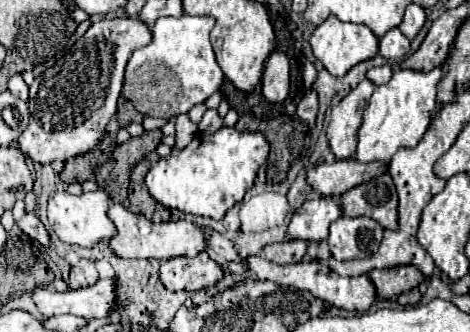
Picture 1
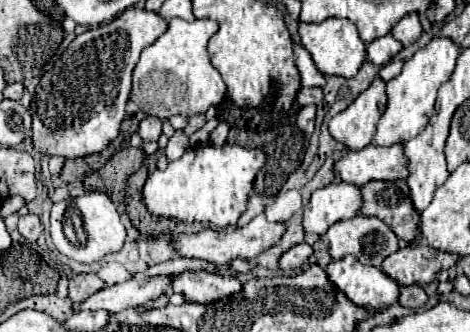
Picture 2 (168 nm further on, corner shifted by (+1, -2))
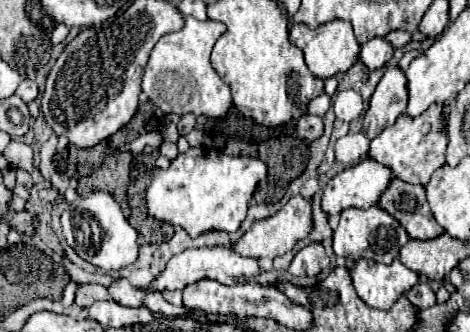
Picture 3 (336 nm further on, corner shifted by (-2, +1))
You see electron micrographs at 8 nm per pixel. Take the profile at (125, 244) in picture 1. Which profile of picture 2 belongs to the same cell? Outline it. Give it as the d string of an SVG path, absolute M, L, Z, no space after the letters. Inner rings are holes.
M265 214L255 216L247 226L243 228L233 228L233 230L201 230L199 234L181 234L173 240L177 252L183 258L201 258L213 264L229 264L235 258L241 260L253 260L257 254L269 250L273 244L277 244L277 240L281 240L281 236L285 234L285 222L271 222L265 218Z

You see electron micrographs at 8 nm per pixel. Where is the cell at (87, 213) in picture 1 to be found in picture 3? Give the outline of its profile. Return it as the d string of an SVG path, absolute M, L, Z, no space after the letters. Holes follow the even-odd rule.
M94 191L94 193L88 195L88 197L80 197L72 207L64 209L64 213L62 213L62 217L60 217L60 223L62 223L62 233L64 233L66 243L68 243L82 259L86 259L88 263L100 267L102 271L118 271L118 269L122 269L122 267L134 263L136 257L138 257L138 243L136 243L138 233L136 233L136 229L126 221L126 217L124 217L120 205L114 201L114 197L112 197L110 193L106 193L106 191ZM74 207L92 213L92 215L96 217L96 221L100 223L100 227L102 227L102 245L100 245L100 249L98 249L94 255L84 253L84 251L76 245L76 241L74 241L74 225L72 225Z

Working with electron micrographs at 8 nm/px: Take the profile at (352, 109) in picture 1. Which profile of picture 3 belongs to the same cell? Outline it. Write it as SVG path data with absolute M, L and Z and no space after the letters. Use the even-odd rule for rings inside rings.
M388 67L370 99L370 105L362 119L362 131L368 139L374 139L382 129L394 125L398 115L404 113L408 103L408 91L404 85L404 73L398 67Z

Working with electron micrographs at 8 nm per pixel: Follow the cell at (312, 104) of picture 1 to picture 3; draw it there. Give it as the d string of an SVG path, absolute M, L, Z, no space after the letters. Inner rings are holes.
M302 115L300 119L298 119L298 123L296 123L296 131L298 131L298 137L300 139L304 139L304 141L314 141L314 139L318 139L320 135L322 135L322 131L324 131L324 125L322 125L322 117L318 117L318 115Z

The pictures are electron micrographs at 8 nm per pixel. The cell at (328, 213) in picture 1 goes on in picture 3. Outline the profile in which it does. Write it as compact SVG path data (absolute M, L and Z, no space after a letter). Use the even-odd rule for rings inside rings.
M364 159L352 167L346 167L324 187L322 211L332 217L348 207L372 207L378 203L390 179L392 171L384 165L376 165L372 159Z

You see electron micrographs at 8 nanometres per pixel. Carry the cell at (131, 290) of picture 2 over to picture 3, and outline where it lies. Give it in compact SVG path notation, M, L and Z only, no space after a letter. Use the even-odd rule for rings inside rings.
M218 245L218 247L204 247L204 249L186 249L180 255L174 255L166 269L146 287L140 287L142 291L166 291L166 289L184 289L190 283L196 283L200 279L214 279L220 281L224 285L236 285L242 281L250 281L252 277L256 277L260 273L258 261L250 259L250 257L242 257L238 253L232 253L232 249Z

